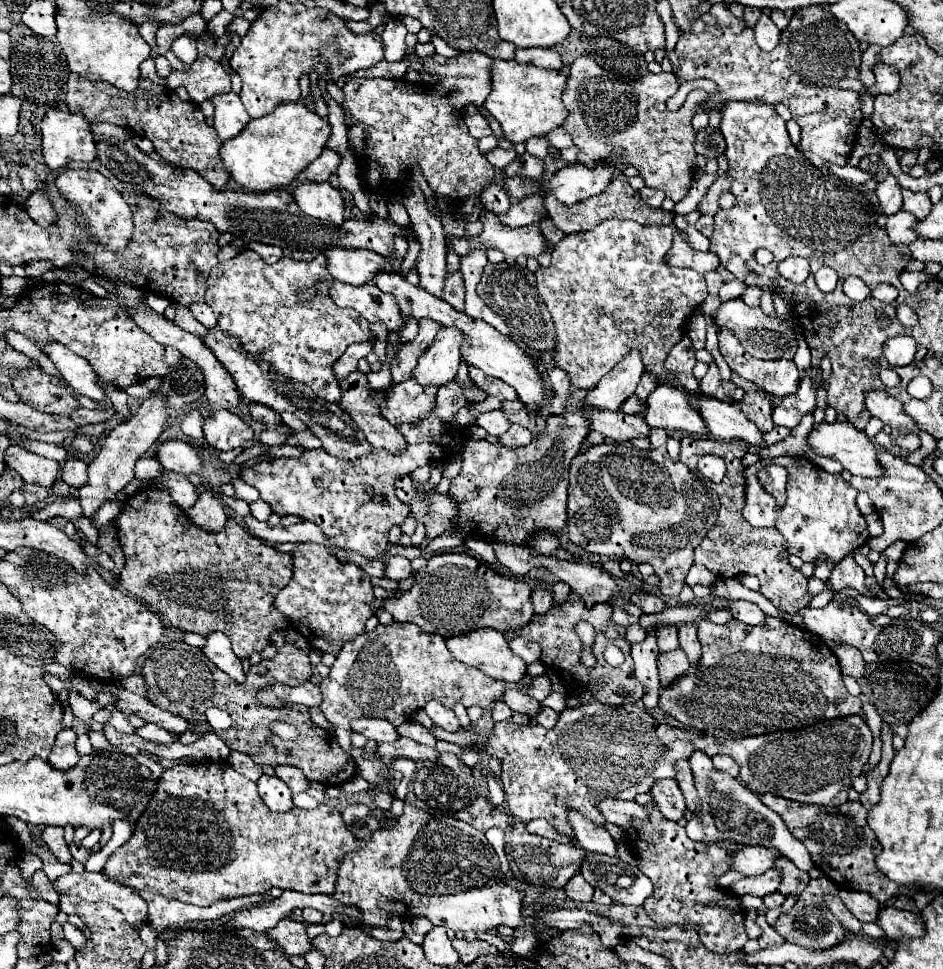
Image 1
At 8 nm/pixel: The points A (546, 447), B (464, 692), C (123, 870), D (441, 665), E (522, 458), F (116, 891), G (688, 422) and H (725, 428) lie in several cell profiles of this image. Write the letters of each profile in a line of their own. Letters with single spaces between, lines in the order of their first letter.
A E
B D
C
F
G
H

